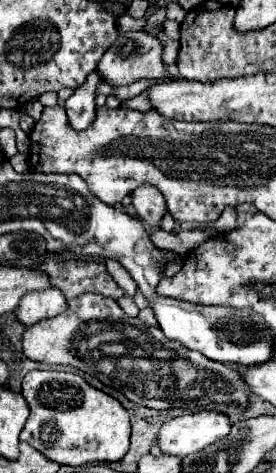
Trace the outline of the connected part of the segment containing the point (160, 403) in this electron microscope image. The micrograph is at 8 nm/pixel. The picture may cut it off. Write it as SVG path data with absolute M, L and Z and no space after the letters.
M80 293L70 299L66 311L28 327L22 345L28 359L76 367L124 393L132 403L150 409L180 407L200 411L212 403L236 403L244 411L252 395L238 369L208 361L202 353L166 339L158 327L150 327L138 317L128 317L114 299L106 299L100 293Z

